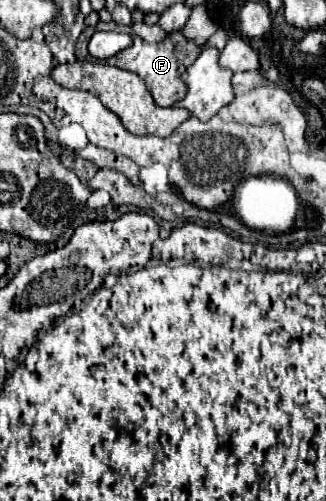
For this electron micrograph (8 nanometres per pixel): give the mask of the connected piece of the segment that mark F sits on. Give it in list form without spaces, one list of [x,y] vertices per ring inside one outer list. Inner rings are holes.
[[[182,30],[170,32],[164,40],[156,42],[156,44],[146,44],[142,38],[134,36],[132,48],[116,54],[114,66],[128,70],[128,72],[136,72],[146,82],[146,86],[158,106],[174,106],[176,102],[180,102],[184,98],[184,92],[188,92],[188,88],[184,88],[182,72],[186,72],[186,68],[198,58],[198,54],[202,50],[204,50],[204,46],[198,46],[194,40],[188,40]]]

